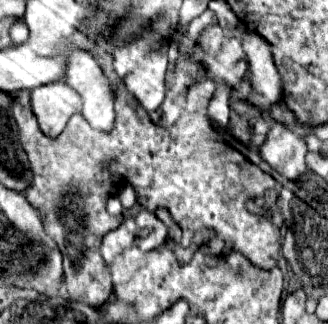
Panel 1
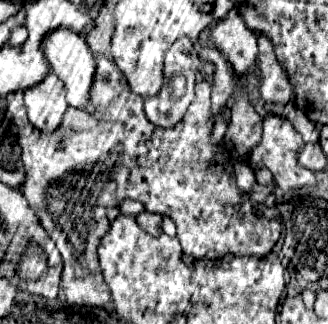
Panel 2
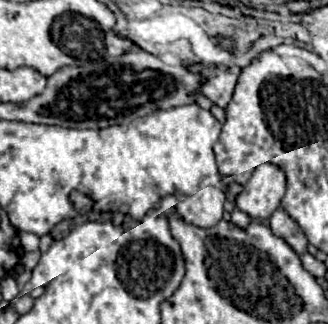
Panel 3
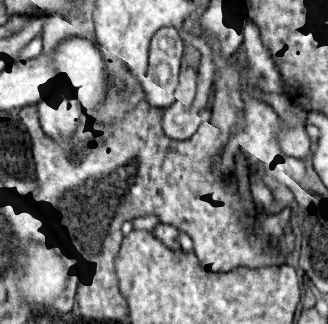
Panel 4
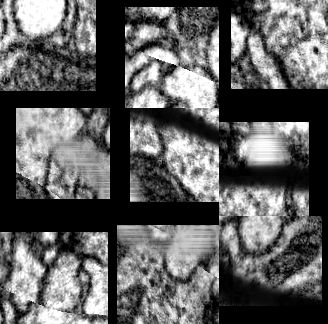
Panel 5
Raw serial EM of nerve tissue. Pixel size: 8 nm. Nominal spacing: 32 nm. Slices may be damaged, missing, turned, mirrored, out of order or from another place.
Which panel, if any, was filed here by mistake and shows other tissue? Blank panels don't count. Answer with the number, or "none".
3

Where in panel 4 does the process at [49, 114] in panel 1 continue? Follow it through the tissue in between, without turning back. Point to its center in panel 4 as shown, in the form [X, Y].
[60, 117]

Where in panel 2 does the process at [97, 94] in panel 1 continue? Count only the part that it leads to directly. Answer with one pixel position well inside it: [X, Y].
[72, 60]

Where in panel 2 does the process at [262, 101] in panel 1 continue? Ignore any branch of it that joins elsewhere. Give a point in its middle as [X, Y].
[274, 86]

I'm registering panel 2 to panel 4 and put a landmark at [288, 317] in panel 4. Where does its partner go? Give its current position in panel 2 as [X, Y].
[273, 304]

